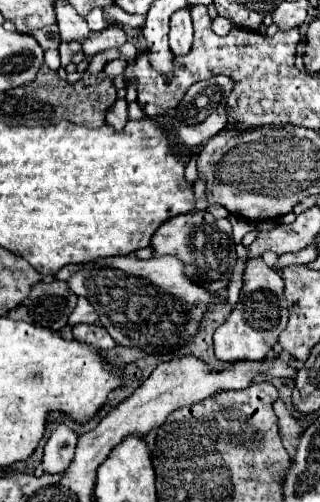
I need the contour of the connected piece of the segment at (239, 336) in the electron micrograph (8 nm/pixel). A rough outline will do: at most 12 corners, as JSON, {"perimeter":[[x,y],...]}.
{"perimeter":[[248,258],[216,358],[262,360],[286,326],[284,280]]}

